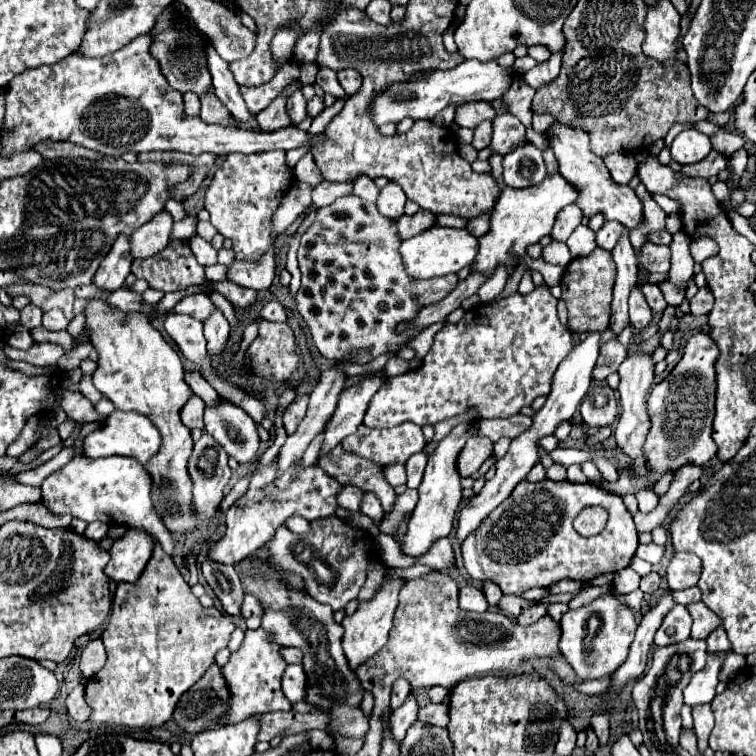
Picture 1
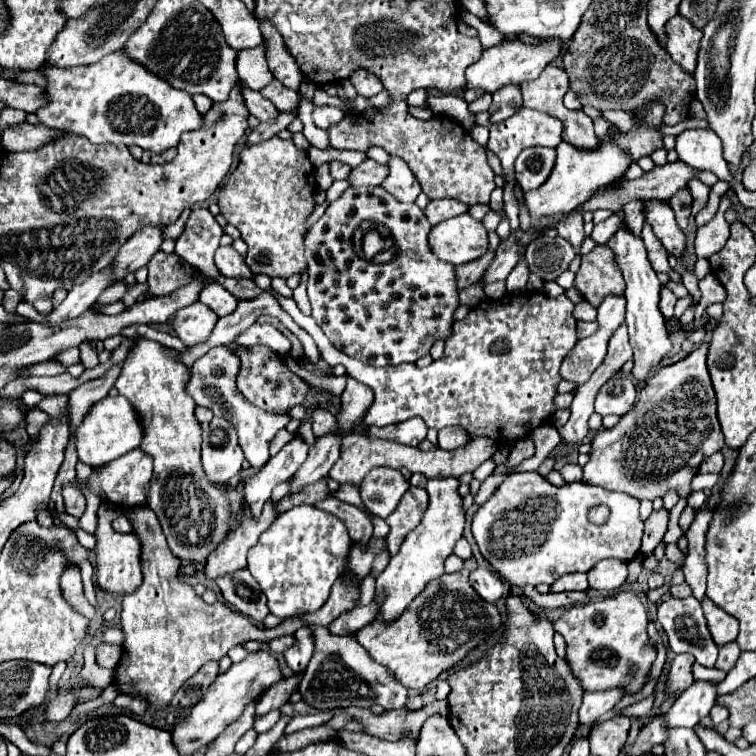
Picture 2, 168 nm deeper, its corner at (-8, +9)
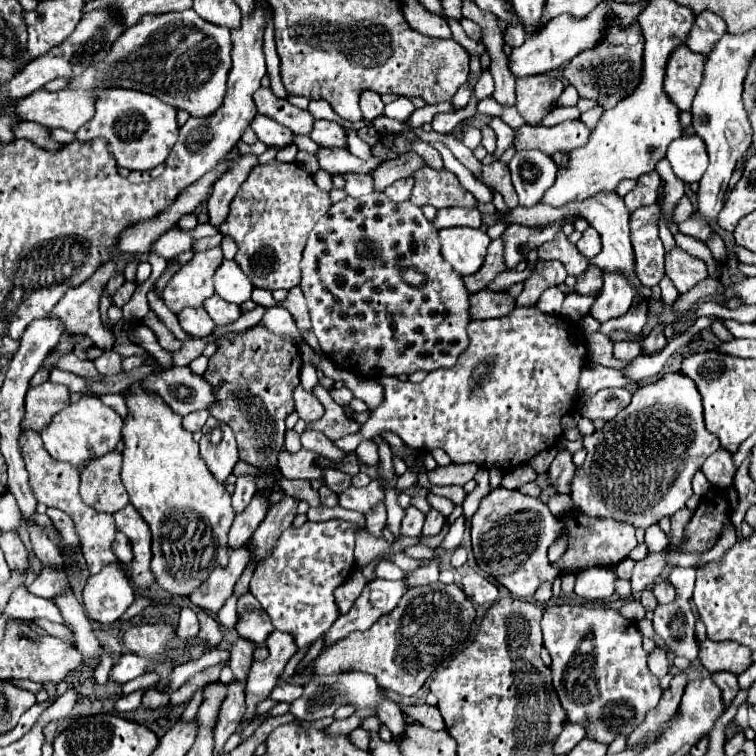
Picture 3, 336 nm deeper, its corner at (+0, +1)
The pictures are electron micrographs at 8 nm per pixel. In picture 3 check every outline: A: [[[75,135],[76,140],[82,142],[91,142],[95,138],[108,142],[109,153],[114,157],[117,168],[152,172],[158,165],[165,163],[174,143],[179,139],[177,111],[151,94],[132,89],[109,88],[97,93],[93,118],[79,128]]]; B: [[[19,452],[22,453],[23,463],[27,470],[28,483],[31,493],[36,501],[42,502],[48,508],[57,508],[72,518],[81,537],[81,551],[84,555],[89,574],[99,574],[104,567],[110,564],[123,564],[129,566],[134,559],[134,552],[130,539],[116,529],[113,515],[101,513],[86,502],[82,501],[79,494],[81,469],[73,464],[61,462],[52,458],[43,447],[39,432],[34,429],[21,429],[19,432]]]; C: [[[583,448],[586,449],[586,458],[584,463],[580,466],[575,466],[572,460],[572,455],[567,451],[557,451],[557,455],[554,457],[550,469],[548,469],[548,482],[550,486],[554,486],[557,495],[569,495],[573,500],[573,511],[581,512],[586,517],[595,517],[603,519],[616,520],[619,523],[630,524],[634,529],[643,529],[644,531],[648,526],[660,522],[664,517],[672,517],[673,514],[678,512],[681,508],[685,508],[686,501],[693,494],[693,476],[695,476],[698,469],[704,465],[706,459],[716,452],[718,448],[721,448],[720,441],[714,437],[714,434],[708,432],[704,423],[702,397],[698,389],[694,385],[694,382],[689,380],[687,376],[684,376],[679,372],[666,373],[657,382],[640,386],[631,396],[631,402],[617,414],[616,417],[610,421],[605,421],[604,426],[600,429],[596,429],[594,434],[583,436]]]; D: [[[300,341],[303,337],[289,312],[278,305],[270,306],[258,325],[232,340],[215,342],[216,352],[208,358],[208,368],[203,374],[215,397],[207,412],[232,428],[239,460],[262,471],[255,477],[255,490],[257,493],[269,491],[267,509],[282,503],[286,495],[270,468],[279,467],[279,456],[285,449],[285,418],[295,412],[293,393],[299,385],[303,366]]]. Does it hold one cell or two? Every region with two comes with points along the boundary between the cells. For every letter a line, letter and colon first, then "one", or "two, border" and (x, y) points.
A: one
B: two, border (118, 530), (114, 536), (112, 551), (122, 563)
C: two, border (577, 467), (570, 484), (570, 494)
D: two, border (259, 322), (275, 333), (291, 337), (298, 345)

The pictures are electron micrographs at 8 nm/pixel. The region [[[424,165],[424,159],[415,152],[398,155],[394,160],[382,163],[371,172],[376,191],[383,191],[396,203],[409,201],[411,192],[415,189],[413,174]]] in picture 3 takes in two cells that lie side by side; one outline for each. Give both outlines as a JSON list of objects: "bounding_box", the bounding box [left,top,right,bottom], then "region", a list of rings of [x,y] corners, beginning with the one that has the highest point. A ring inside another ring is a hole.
[{"bounding_box":[371,152,426,191],"region":[[[415,152],[398,155],[394,160],[382,163],[379,168],[371,172],[376,191],[383,191],[393,182],[413,176],[414,172],[423,168],[424,165],[426,165],[424,159]]]},{"bounding_box":[383,176,415,203],"region":[[[409,176],[393,182],[383,192],[386,196],[389,196],[390,200],[396,203],[402,203],[409,201],[413,189],[415,189],[415,180],[413,176]]]}]

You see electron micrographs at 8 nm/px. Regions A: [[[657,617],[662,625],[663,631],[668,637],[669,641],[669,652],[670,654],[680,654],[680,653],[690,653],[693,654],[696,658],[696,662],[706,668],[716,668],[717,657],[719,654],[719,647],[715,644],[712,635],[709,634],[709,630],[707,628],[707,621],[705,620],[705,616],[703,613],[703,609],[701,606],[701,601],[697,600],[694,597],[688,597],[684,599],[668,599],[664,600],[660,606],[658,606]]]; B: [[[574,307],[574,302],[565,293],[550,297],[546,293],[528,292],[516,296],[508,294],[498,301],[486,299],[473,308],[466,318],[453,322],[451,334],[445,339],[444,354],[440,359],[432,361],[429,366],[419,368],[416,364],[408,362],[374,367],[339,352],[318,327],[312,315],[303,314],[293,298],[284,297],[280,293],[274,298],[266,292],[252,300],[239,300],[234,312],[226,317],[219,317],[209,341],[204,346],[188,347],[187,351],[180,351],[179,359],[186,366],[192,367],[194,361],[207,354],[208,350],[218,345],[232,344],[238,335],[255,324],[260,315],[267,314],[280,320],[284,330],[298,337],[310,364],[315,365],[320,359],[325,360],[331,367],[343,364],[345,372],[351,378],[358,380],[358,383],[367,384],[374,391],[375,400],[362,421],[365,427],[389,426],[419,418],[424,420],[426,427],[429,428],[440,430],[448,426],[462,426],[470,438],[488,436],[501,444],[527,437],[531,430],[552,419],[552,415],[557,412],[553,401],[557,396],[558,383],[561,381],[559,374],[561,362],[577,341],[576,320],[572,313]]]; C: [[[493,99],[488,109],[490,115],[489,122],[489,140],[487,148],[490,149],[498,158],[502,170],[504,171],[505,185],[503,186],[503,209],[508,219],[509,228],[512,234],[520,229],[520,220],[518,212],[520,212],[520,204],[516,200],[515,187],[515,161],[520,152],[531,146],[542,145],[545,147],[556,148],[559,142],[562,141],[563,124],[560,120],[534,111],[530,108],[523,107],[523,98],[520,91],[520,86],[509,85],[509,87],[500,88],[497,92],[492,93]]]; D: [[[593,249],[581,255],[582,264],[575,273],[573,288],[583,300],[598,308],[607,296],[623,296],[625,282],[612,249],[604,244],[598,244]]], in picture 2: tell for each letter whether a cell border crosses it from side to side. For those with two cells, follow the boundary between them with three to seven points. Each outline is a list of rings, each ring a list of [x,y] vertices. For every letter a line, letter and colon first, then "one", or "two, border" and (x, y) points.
A: one
B: two, border (276, 298), (281, 307), (313, 340), (320, 358)
C: two, border (522, 107), (506, 119), (491, 124)
D: one

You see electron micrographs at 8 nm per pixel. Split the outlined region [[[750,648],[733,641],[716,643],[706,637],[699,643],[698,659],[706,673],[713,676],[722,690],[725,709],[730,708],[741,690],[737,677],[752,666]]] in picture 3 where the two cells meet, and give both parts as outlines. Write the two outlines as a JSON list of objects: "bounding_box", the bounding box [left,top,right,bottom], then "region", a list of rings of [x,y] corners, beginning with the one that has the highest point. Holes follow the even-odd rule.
[{"bounding_box":[698,637,752,677],"region":[[[706,637],[699,643],[698,659],[709,675],[718,672],[728,672],[740,677],[752,666],[752,651],[750,648],[733,641],[716,643]]]},{"bounding_box":[711,672,741,709],"region":[[[718,672],[711,674],[711,676],[713,676],[713,680],[717,681],[718,686],[722,690],[722,698],[725,709],[730,708],[736,698],[736,694],[738,694],[738,691],[741,690],[737,676],[730,675],[728,672]]]}]

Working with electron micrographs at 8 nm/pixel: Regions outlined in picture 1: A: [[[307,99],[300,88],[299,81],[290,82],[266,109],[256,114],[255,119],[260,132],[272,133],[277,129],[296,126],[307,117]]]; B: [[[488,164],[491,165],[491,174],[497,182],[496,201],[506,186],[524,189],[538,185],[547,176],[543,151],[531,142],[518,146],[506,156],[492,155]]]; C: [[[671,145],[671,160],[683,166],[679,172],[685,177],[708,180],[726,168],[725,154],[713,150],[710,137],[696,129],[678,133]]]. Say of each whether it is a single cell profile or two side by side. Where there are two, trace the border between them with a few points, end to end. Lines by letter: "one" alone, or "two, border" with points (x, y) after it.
A: two, border (299, 87), (285, 99), (285, 108), (293, 125)
B: two, border (503, 156), (502, 179), (506, 185)
C: two, border (713, 150), (702, 160), (683, 166)

